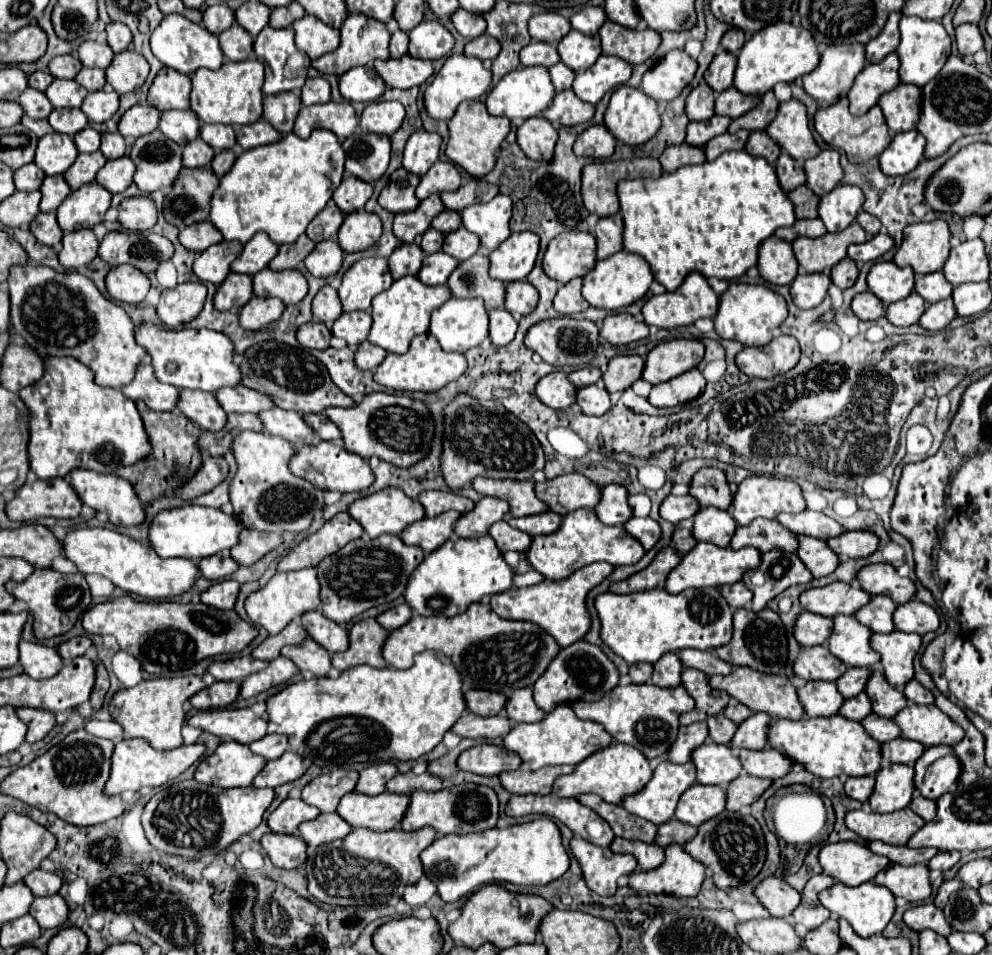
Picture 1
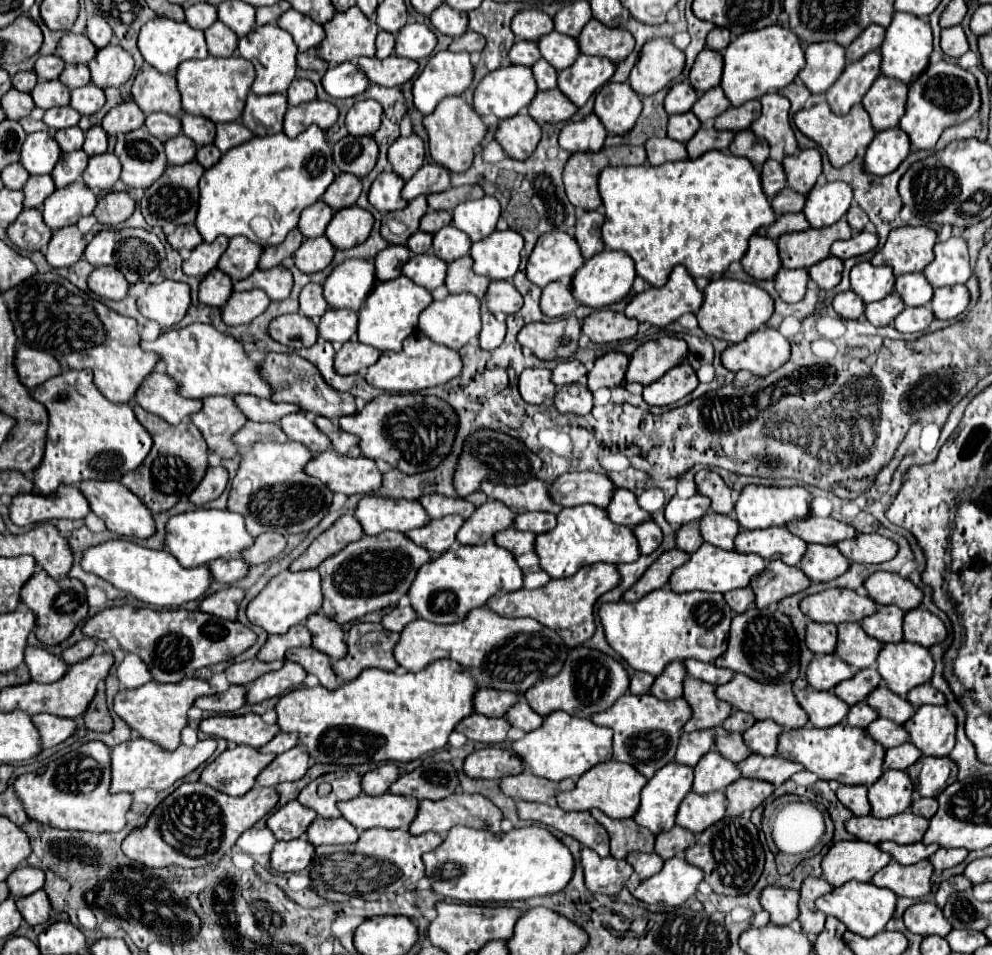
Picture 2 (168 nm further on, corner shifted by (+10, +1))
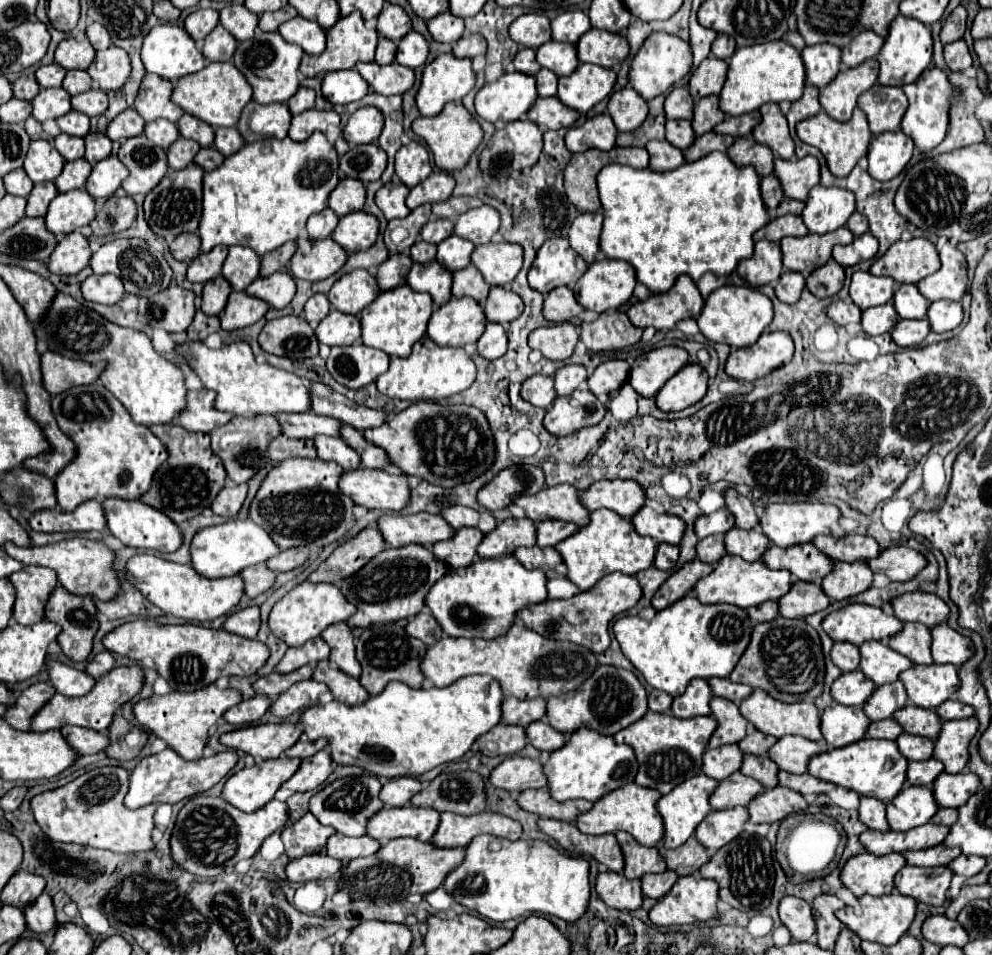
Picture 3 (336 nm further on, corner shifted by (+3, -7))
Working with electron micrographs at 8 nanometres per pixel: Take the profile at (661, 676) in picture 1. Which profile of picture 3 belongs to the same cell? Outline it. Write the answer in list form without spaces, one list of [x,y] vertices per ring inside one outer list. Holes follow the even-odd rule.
[[[693,679],[693,683],[689,683],[685,695],[681,695],[681,699],[673,699],[671,713],[677,717],[685,717],[685,719],[709,715],[711,699],[713,699],[713,691],[711,691],[709,683],[703,679]]]

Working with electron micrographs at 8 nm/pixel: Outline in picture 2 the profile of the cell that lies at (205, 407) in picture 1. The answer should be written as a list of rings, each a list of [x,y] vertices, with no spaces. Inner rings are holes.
[[[208,397],[202,399],[202,409],[190,415],[190,421],[202,431],[210,449],[220,457],[234,457],[236,449],[230,443],[230,435],[246,423],[246,417],[234,407],[232,397]]]

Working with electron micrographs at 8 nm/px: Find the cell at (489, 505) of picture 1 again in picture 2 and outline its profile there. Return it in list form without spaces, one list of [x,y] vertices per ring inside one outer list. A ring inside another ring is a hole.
[[[486,501],[480,505],[472,517],[464,521],[464,525],[458,529],[456,539],[462,545],[476,545],[476,543],[486,543],[494,537],[494,533],[508,529],[512,525],[512,519],[516,517],[514,511],[510,511],[504,503],[500,501]]]

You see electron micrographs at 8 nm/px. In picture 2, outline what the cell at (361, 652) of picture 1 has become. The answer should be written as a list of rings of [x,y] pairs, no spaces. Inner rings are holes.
[[[354,623],[346,643],[348,655],[332,663],[338,683],[354,679],[366,667],[378,667],[384,671],[394,671],[398,667],[392,655],[394,645],[398,643],[398,633],[386,631],[380,623]]]

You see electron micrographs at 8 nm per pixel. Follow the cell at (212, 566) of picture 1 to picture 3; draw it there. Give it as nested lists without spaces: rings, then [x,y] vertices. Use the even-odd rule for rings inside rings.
[[[261,563],[257,567],[247,567],[241,573],[241,577],[245,579],[245,595],[253,599],[253,597],[269,591],[273,587],[273,583],[275,583],[275,575],[277,573],[271,571],[265,563]]]

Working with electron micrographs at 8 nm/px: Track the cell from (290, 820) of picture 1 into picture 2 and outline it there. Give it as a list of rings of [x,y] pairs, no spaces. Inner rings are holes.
[[[290,801],[282,805],[278,811],[274,811],[266,819],[266,827],[274,833],[276,839],[296,839],[306,833],[306,827],[316,819],[316,813],[308,807],[304,807],[298,801]]]

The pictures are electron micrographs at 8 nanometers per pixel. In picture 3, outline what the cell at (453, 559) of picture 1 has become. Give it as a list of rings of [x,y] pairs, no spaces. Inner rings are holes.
[[[513,555],[501,559],[479,559],[467,571],[453,571],[441,577],[427,595],[427,607],[451,637],[499,639],[517,621],[517,613],[527,605],[547,599],[547,577],[543,569],[525,569]]]

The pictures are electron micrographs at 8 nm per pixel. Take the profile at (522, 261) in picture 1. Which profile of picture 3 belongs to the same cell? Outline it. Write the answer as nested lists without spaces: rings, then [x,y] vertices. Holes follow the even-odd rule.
[[[487,243],[471,253],[471,263],[483,273],[489,285],[511,283],[523,265],[523,247],[515,243]]]

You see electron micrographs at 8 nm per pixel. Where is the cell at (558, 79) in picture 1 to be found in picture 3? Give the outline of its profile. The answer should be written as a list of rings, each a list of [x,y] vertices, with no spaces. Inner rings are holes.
[[[541,69],[535,75],[537,81],[537,95],[539,97],[553,97],[557,95],[557,75],[549,69]]]

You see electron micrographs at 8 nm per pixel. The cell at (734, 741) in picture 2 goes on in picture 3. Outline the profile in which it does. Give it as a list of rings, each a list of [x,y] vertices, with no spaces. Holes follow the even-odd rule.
[[[745,755],[745,763],[741,765],[741,773],[757,779],[761,785],[765,785],[765,789],[773,789],[779,785],[779,781],[777,781],[779,767],[767,755],[763,755],[763,757]]]

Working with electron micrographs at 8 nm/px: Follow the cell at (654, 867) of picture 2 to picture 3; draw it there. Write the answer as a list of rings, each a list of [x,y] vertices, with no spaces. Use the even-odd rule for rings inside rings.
[[[665,871],[661,875],[645,875],[645,879],[641,879],[643,893],[645,893],[645,897],[661,899],[671,891],[671,887],[677,883],[677,879],[679,879],[679,875],[675,871]]]

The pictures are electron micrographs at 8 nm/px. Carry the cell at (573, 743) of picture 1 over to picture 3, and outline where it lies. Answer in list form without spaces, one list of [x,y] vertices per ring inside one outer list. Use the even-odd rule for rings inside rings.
[[[581,729],[569,737],[565,747],[551,753],[543,769],[549,779],[549,793],[553,793],[553,799],[557,801],[587,799],[595,803],[603,795],[633,783],[639,767],[635,753],[629,745],[619,745],[615,743],[613,737],[601,735],[593,729]]]

